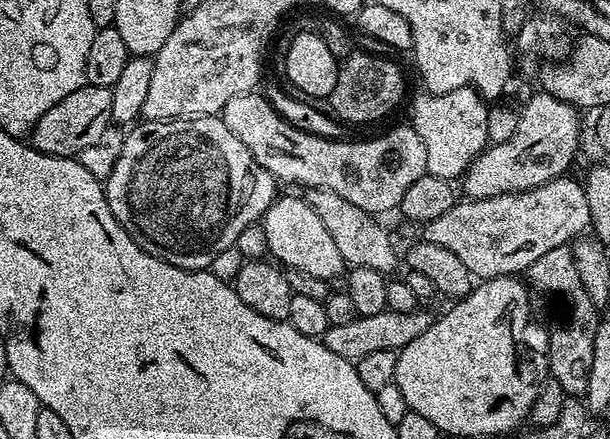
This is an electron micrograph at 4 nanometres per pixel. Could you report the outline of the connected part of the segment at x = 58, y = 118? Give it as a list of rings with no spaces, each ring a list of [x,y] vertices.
[[[80,86],[75,92],[71,92],[71,96],[63,96],[63,100],[59,100],[59,104],[54,104],[51,108],[47,108],[47,112],[43,112],[43,116],[39,116],[39,120],[33,125],[31,131],[31,145],[39,152],[43,152],[47,156],[59,156],[60,158],[77,158],[85,148],[89,148],[95,144],[103,132],[114,125],[111,116],[111,89],[107,86]]]

